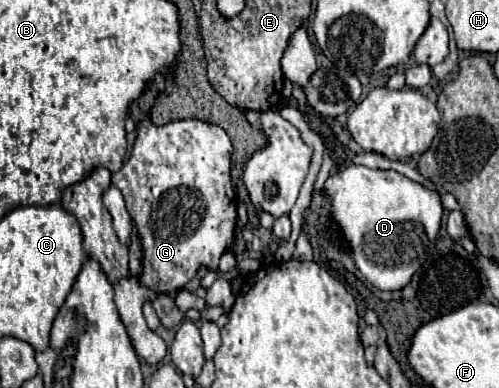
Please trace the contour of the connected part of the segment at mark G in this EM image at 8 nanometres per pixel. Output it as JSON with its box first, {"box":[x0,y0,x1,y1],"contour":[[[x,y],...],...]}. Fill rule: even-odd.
{"box":[111,119,237,293],"contour":[[[145,119],[139,125],[131,157],[123,163],[121,171],[111,175],[111,185],[123,193],[127,211],[135,221],[143,249],[143,269],[139,273],[139,281],[147,289],[155,293],[175,293],[183,289],[197,273],[199,265],[215,269],[221,255],[231,245],[237,221],[235,191],[229,177],[231,153],[233,145],[225,129],[205,121],[189,119],[157,127]]]}

